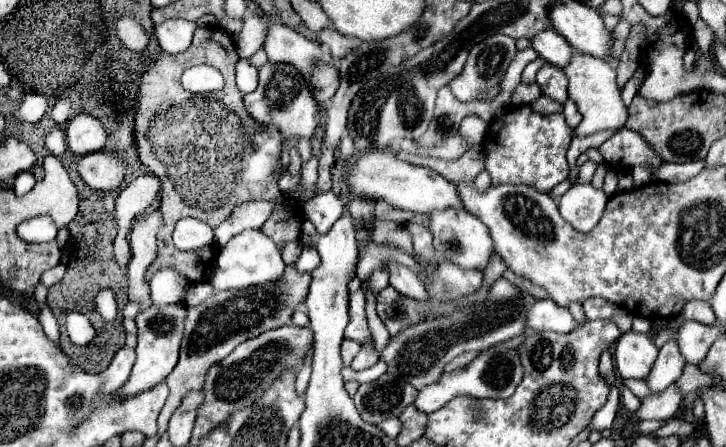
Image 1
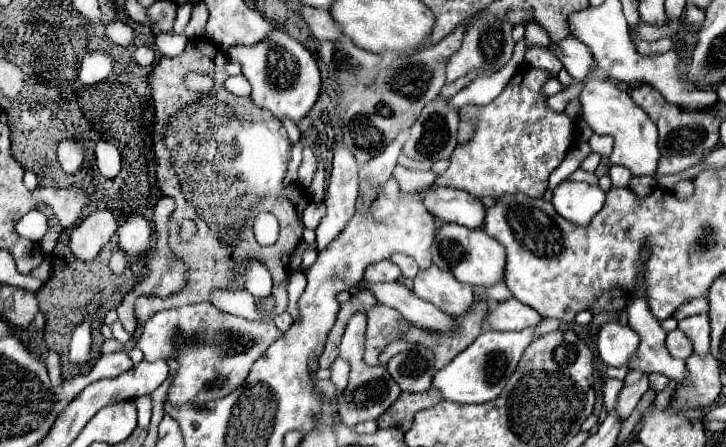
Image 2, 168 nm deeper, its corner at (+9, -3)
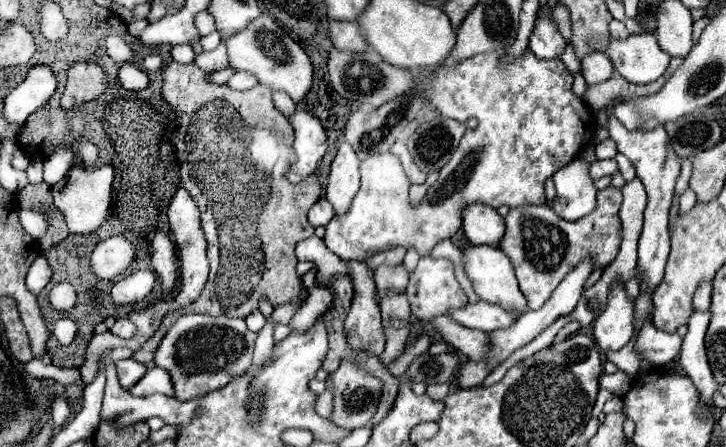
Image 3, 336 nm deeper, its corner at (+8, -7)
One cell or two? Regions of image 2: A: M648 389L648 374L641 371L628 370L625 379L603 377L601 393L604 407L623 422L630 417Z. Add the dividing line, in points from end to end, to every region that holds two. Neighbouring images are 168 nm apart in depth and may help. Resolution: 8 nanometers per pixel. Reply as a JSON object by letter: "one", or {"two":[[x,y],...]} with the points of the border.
{"A":{"two":[[624,379],[617,395],[613,410]]}}

